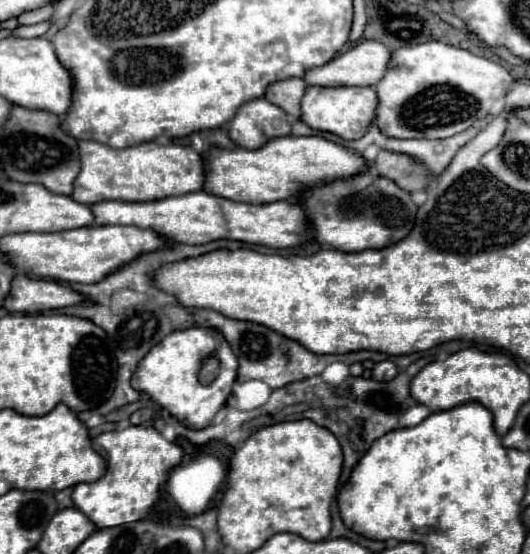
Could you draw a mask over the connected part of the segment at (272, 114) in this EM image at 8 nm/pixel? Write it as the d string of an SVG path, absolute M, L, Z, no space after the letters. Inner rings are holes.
M265 98L243 104L229 122L229 136L241 148L261 148L269 136L289 136L287 114Z

